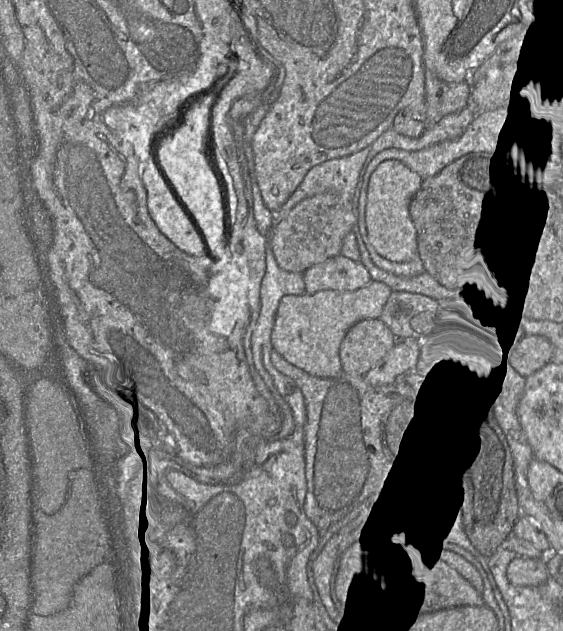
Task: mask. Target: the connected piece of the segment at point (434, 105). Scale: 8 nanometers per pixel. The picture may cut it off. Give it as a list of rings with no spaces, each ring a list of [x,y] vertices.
[[[425,68],[425,130],[444,116],[470,105],[470,92],[466,81],[446,82]]]

